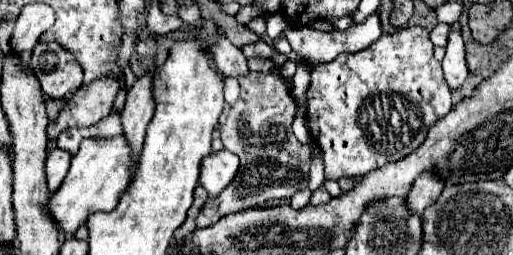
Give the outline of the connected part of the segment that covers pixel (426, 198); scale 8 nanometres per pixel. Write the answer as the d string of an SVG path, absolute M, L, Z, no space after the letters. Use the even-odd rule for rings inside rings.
M422 172L422 176L418 176L418 180L414 180L414 188L408 194L408 206L412 214L420 214L424 212L426 206L434 204L434 200L438 200L438 196L442 194L442 180L438 180L438 176L434 176L434 172Z

